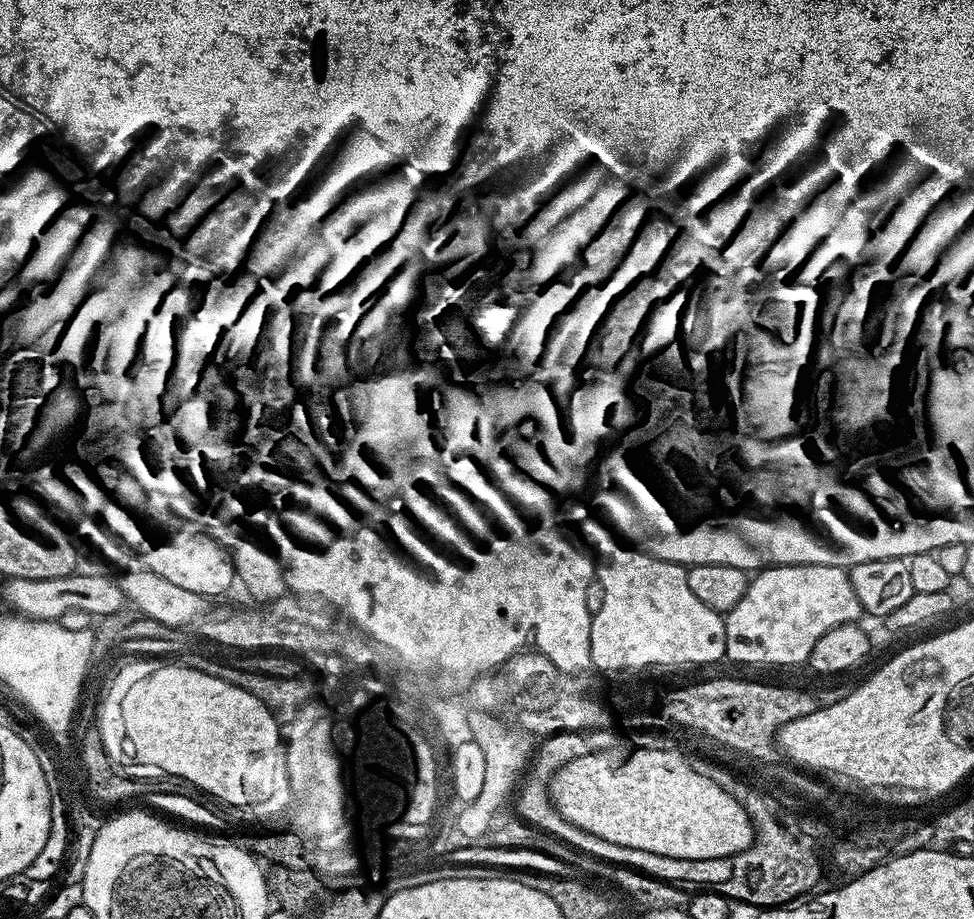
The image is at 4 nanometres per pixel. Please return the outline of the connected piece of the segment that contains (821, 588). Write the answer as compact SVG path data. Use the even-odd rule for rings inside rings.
M773 564L765 566L755 573L749 579L746 594L742 594L742 598L738 598L738 606L734 606L724 616L724 625L726 626L726 650L725 657L736 664L801 664L807 661L810 650L814 650L814 642L818 642L818 638L822 638L822 634L826 634L826 630L834 630L834 626L842 626L843 624L855 624L862 616L862 609L858 602L858 594L854 594L854 586L850 586L850 578L847 571L843 568L835 568L834 566L818 566L817 564Z

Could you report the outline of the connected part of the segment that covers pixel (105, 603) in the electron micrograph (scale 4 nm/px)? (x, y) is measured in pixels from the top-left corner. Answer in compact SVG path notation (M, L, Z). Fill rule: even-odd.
M73 574L49 580L5 579L4 600L15 615L29 620L59 621L62 614L70 610L80 610L94 618L112 616L126 608L126 601L119 583L108 576L80 576Z

